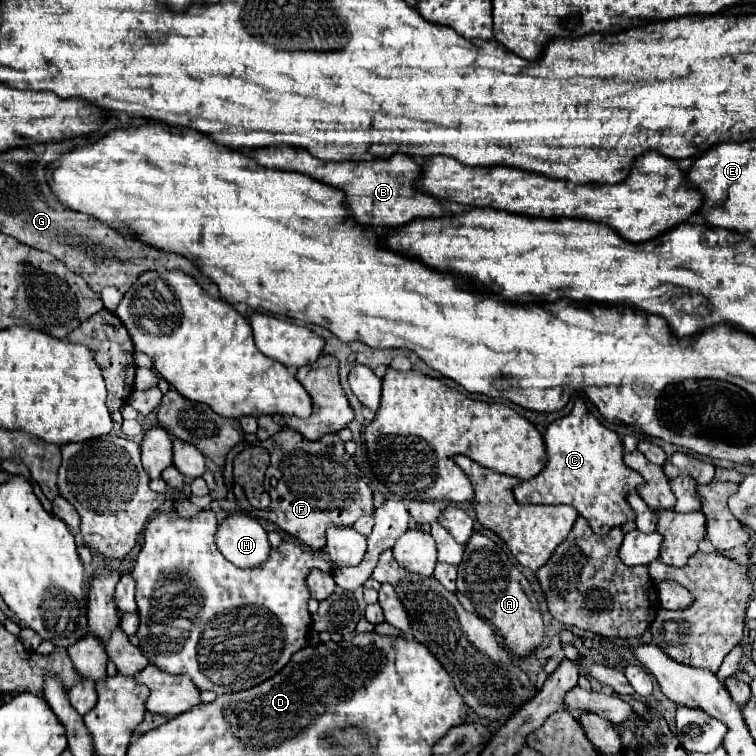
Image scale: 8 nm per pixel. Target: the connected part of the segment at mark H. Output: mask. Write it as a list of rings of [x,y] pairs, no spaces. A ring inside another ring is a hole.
[[[230,515],[216,533],[216,545],[236,567],[260,567],[270,557],[268,533],[262,525],[246,515]]]

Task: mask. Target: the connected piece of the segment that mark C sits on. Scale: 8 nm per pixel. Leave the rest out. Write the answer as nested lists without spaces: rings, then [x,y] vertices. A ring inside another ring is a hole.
[[[578,397],[566,417],[546,427],[544,445],[548,461],[536,477],[520,481],[514,487],[518,503],[572,505],[580,517],[588,519],[590,527],[598,535],[606,535],[608,529],[634,521],[634,511],[626,503],[626,493],[636,489],[642,483],[642,477],[624,465],[624,447],[620,437],[588,411],[584,399]]]

